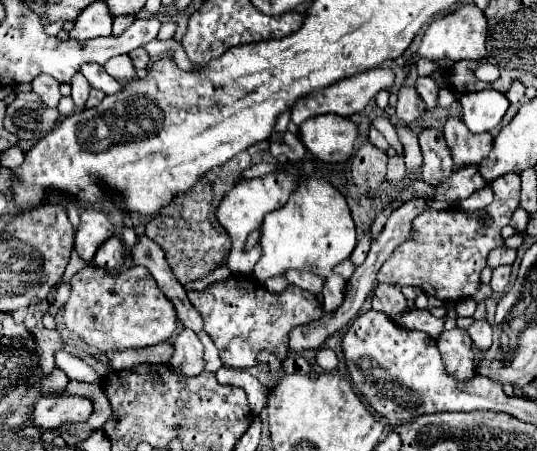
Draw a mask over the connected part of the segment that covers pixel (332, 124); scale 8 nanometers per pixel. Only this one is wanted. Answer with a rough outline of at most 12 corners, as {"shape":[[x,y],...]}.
{"shape":[[320,115],[298,139],[320,161],[346,161],[356,123]]}

